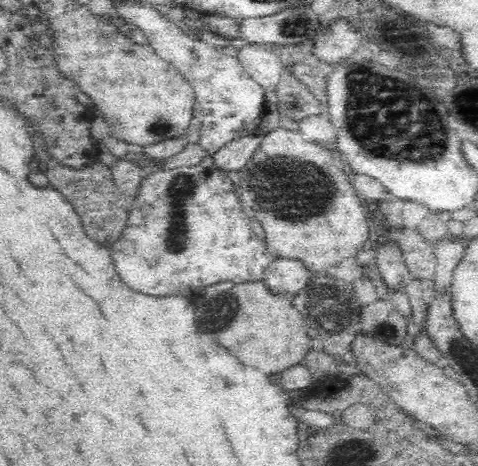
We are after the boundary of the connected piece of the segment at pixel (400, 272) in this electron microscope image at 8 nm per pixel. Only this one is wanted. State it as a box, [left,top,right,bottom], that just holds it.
[372,239,407,291]

